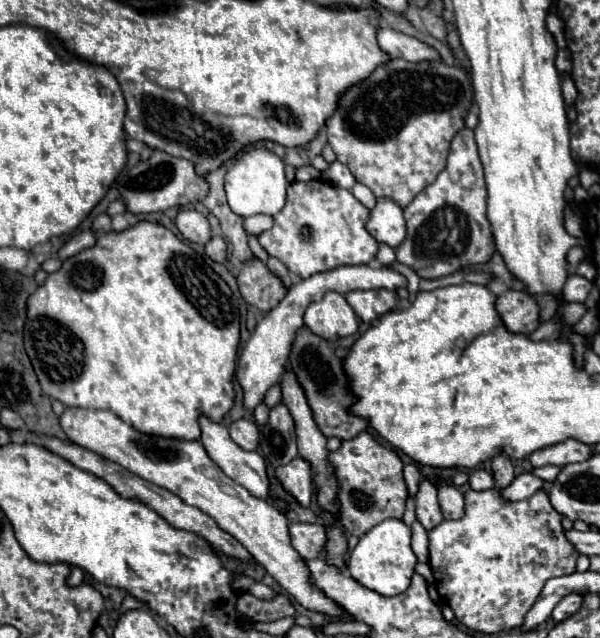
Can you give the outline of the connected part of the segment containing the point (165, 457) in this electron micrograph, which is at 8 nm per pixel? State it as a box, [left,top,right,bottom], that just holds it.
[61,408,341,616]

